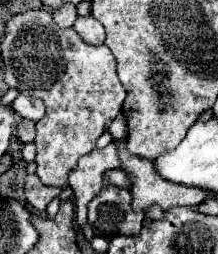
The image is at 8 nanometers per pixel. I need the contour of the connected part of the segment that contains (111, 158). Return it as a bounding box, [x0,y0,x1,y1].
[70,143,120,227]

